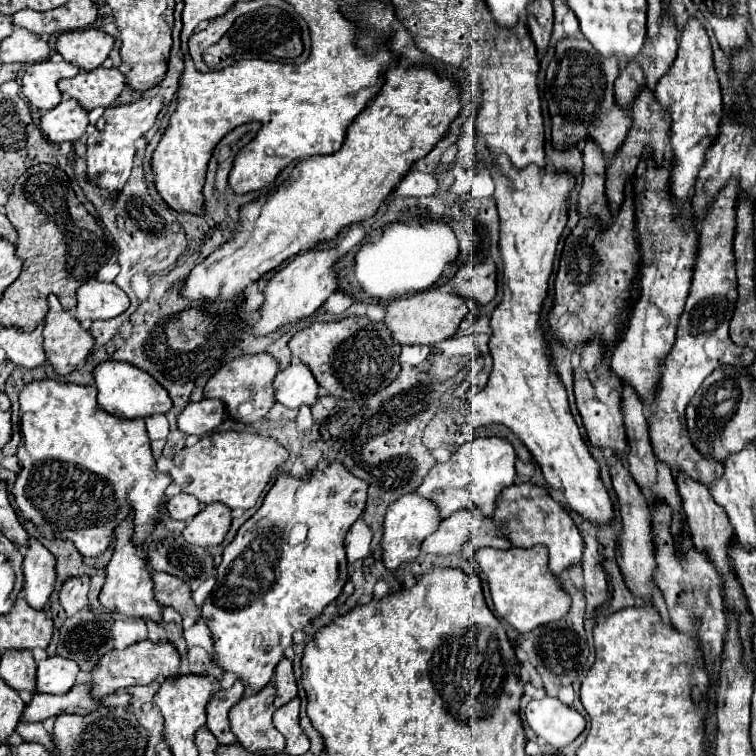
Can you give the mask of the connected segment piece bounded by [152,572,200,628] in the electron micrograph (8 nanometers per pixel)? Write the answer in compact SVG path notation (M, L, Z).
M152 572L156 584L156 600L160 606L172 606L184 618L184 628L190 628L200 620L200 610L192 600L190 586L166 572Z

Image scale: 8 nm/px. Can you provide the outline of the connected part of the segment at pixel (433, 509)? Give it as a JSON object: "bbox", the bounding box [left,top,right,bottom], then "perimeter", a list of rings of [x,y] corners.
{"bbox":[382,492,440,572],"perimeter":[[[416,492],[400,496],[386,512],[384,518],[384,536],[382,536],[382,548],[384,548],[384,564],[388,570],[396,572],[404,562],[414,560],[420,554],[420,544],[426,536],[430,536],[440,524],[440,510],[434,502],[422,498]]]}

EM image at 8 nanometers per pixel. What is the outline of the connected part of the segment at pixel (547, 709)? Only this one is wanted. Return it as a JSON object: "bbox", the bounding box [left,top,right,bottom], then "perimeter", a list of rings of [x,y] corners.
{"bbox":[526,696,586,748],"perimeter":[[[544,696],[542,700],[532,700],[526,710],[526,722],[554,748],[562,748],[578,738],[586,726],[586,720],[580,712],[562,704],[558,698]]]}

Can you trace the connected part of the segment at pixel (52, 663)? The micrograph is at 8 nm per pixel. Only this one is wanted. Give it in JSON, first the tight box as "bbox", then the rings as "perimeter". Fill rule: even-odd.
{"bbox":[38,656,80,694],"perimeter":[[[50,656],[38,662],[38,692],[44,694],[66,694],[80,672],[74,660],[62,656]]]}

